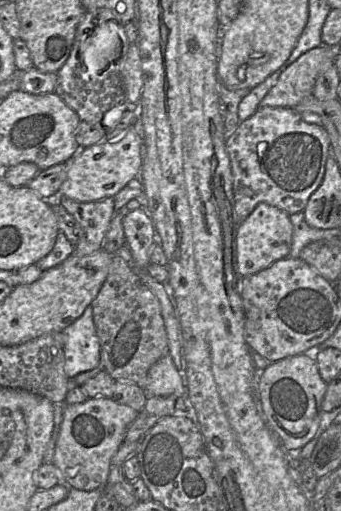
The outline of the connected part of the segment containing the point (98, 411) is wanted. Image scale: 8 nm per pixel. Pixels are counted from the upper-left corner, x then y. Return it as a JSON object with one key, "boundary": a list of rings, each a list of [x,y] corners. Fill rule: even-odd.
{"boundary":[[[87,398],[83,403],[64,405],[63,420],[55,445],[53,465],[69,488],[92,491],[106,484],[113,455],[123,443],[129,426],[136,420],[138,412],[133,408],[116,403],[112,398]]]}

